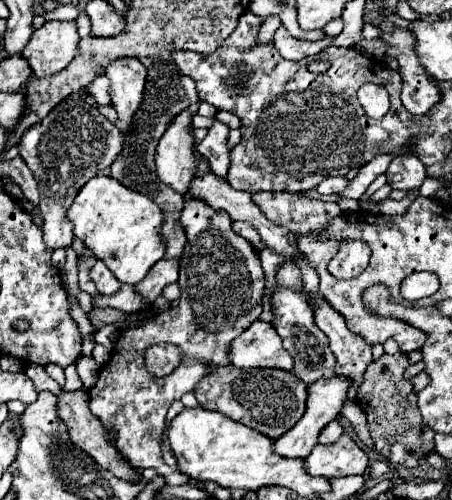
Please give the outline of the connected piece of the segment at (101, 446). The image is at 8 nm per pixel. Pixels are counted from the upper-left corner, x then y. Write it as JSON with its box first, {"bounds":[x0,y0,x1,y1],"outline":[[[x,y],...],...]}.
{"bounds":[56,390,144,482],"outline":[[[60,390],[58,394],[58,402],[56,402],[56,414],[58,418],[68,426],[68,432],[70,432],[70,438],[72,442],[82,448],[86,454],[90,454],[104,470],[110,470],[112,474],[116,474],[118,478],[122,480],[130,480],[130,482],[144,482],[140,470],[132,468],[128,462],[124,462],[118,454],[118,450],[106,442],[106,434],[104,434],[104,426],[102,422],[90,412],[90,406],[88,406],[88,392],[86,390],[78,390],[78,392],[66,392],[66,390]]]}

